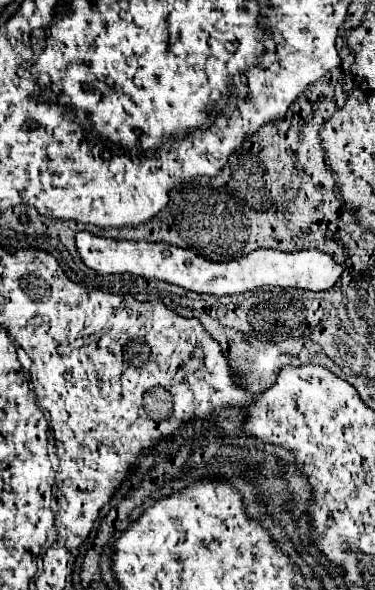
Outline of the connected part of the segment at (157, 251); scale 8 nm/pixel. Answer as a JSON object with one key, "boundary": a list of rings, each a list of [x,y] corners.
{"boundary":[[[77,232],[75,236],[77,252],[83,264],[97,274],[119,274],[129,272],[133,276],[143,276],[149,280],[163,280],[177,284],[185,290],[199,294],[243,294],[259,286],[279,286],[279,288],[305,288],[305,290],[329,290],[335,286],[343,274],[343,266],[337,264],[329,254],[319,250],[299,250],[299,252],[279,252],[279,250],[253,250],[241,258],[227,262],[213,262],[191,250],[177,248],[173,244],[149,244],[149,242],[129,242],[129,240],[109,240],[99,238],[91,232]]]}

